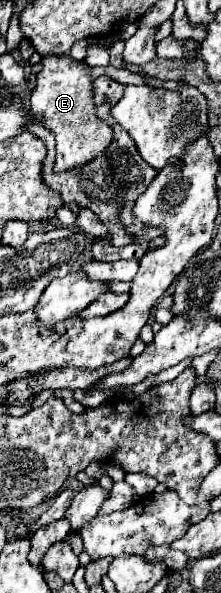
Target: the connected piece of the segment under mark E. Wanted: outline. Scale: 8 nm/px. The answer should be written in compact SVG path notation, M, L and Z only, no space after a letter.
M46 56L42 58L42 70L38 72L38 84L32 90L30 110L44 114L46 128L56 136L56 164L54 172L76 168L90 162L112 142L112 128L96 116L94 104L94 78L88 72L86 62L78 62L72 56Z

